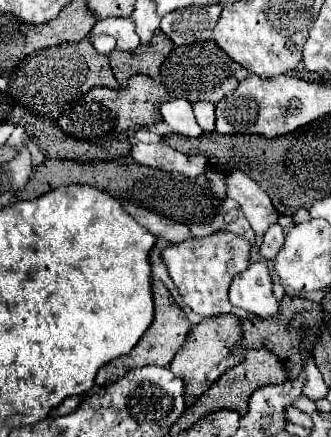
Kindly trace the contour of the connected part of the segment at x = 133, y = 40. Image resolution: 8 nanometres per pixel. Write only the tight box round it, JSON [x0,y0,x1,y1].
[91,18,139,50]

